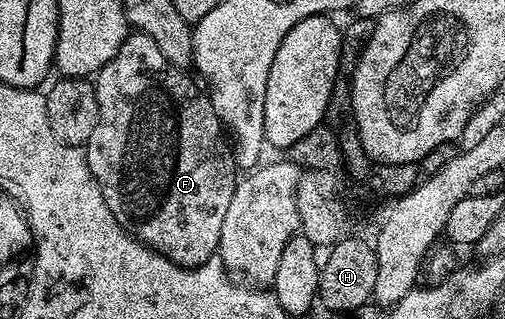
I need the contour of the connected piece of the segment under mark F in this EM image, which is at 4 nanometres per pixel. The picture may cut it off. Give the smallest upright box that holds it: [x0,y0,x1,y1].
[84,34,236,267]

